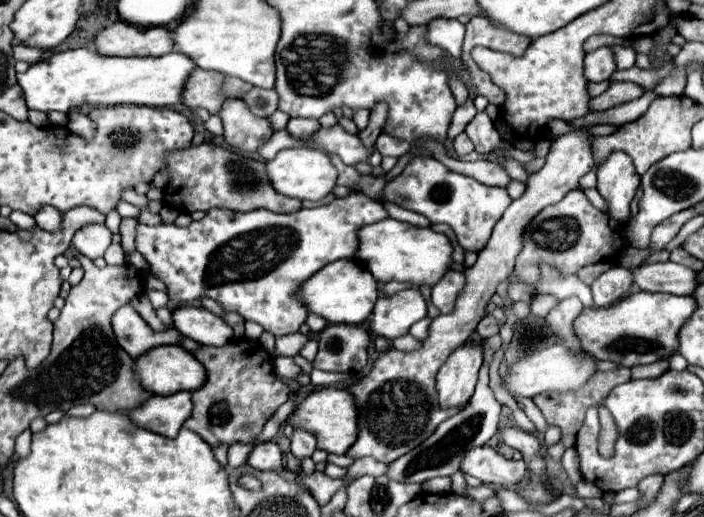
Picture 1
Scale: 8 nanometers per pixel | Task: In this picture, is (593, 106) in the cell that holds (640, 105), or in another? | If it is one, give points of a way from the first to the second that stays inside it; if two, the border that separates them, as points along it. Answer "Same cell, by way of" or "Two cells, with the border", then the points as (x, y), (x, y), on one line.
Two cells, with the border (589, 112), (604, 112), (608, 109), (614, 108), (615, 106), (634, 101), (637, 97), (643, 95), (645, 93), (645, 90)

